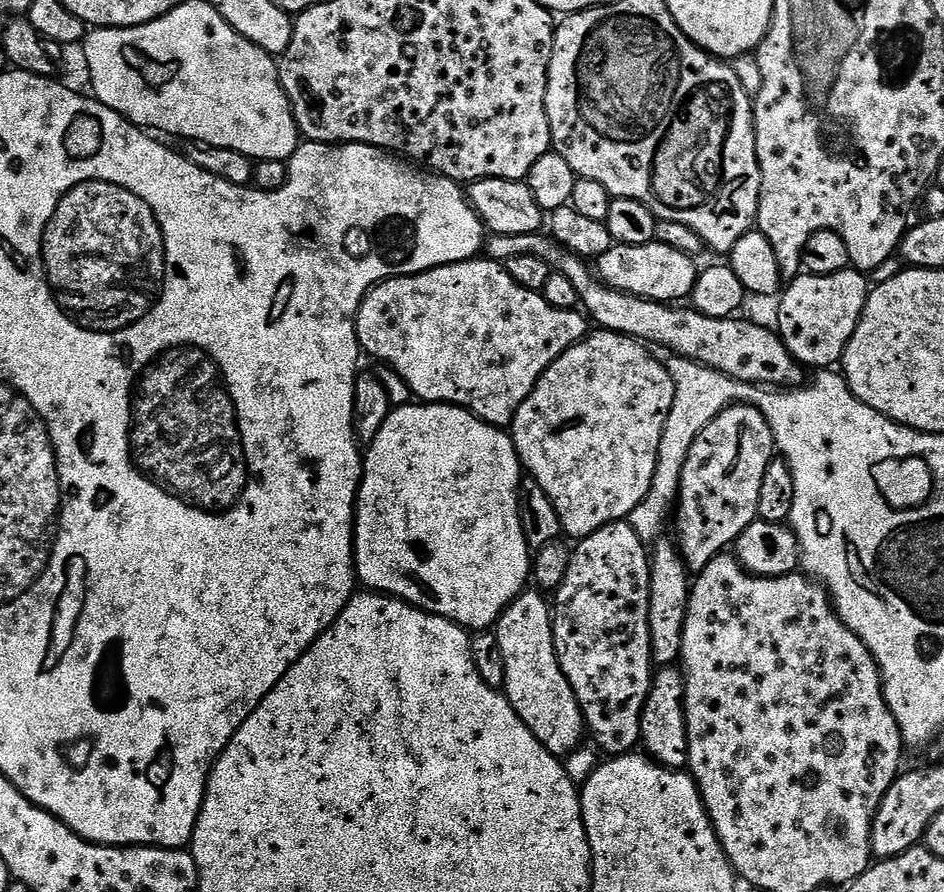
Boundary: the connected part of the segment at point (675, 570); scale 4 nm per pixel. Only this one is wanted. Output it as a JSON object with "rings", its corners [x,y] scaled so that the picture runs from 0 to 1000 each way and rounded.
{"rings":[[[708,603],[700,604],[698,609],[690,615],[689,631],[691,642],[689,643],[689,713],[691,715],[691,742],[695,747],[712,747],[720,740],[722,729],[722,713],[725,711],[725,698],[729,684],[729,672],[733,666],[731,658],[731,642],[729,633],[725,631],[725,626],[720,621],[719,613],[712,610]]]}

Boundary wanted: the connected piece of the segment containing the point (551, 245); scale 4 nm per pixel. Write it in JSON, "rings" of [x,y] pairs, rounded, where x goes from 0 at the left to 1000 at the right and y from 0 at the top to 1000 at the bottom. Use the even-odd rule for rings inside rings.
{"rings":[[[518,263],[515,269],[515,287],[526,294],[537,294],[550,287],[569,287],[581,293],[588,304],[604,312],[608,325],[612,325],[618,349],[625,355],[626,362],[639,371],[657,372],[688,387],[700,386],[701,389],[709,390],[709,396],[737,404],[747,413],[764,417],[772,426],[782,426],[786,430],[843,433],[849,429],[849,409],[835,396],[835,389],[819,369],[817,372],[805,363],[796,363],[792,359],[784,359],[785,357],[752,357],[732,343],[709,343],[697,336],[656,327],[654,323],[644,322],[615,288],[599,283],[579,263]]]}

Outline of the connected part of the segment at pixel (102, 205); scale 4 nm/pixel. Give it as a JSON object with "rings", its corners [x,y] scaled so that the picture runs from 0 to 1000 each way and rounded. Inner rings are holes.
{"rings":[[[92,202],[76,211],[57,235],[47,259],[47,303],[65,345],[97,372],[127,372],[146,361],[174,322],[174,268],[165,241],[150,222],[111,202]]]}

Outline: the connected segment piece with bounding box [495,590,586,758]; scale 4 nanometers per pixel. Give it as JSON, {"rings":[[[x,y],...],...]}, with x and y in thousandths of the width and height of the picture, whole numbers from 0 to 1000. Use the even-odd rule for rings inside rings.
{"rings":[[[556,661],[530,689],[524,711],[530,721],[532,738],[536,741],[536,765],[532,775],[544,791],[549,805],[553,805],[553,809],[557,809],[557,814],[564,820],[566,827],[570,827],[570,832],[574,832],[574,836],[578,836],[578,841],[597,850],[601,849],[601,843],[608,842],[618,832],[621,813],[617,796],[612,791],[612,783],[608,778],[604,765],[600,765],[600,756],[595,756],[593,743],[589,737],[587,711],[585,710],[587,686],[582,674],[579,677],[576,670],[578,668],[575,663]]]}

